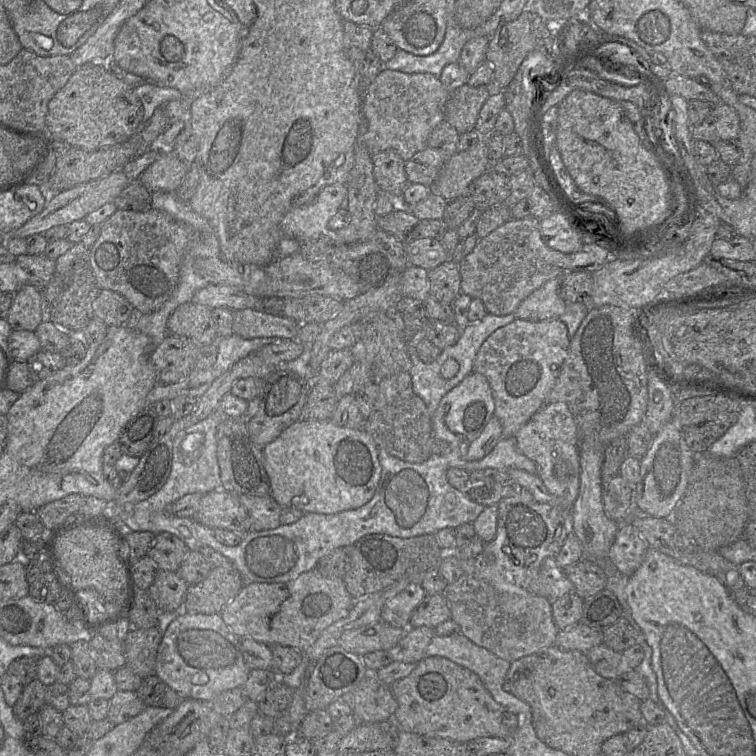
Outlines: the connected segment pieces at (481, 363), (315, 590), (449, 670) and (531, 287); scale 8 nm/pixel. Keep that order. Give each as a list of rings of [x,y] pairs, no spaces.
[[[516,318],[495,330],[483,342],[475,357],[473,371],[483,374],[488,380],[495,403],[494,416],[500,420],[503,438],[514,438],[518,430],[545,404],[567,357],[570,340],[567,326],[559,318],[541,321]]]
[[[313,569],[289,582],[246,582],[220,616],[239,638],[290,646],[305,653],[327,627],[349,614],[354,602],[343,579],[325,577]]]
[[[426,656],[408,676],[394,682],[391,690],[398,702],[393,720],[400,730],[425,737],[449,739],[455,744],[486,737],[510,738],[514,732],[503,723],[505,708],[494,700],[479,676],[447,658]]]
[[[528,216],[523,219],[510,219],[488,236],[480,238],[474,249],[458,265],[461,292],[481,299],[488,313],[506,315],[514,313],[521,301],[546,281],[571,271],[571,255],[547,246],[541,235],[541,221],[534,216]]]

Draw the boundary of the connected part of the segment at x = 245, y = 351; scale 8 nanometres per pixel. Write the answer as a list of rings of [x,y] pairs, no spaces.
[[[235,333],[228,337],[218,338],[215,343],[217,347],[217,359],[212,368],[223,374],[236,362],[257,352],[265,345],[278,344],[284,340],[291,339],[277,337],[244,339]]]

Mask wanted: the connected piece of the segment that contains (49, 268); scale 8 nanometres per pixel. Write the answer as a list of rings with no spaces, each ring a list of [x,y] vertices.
[[[43,255],[16,256],[16,264],[23,271],[26,284],[44,290],[50,283],[56,269],[56,262]]]

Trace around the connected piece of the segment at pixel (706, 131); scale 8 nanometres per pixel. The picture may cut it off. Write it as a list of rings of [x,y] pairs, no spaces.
[[[714,105],[711,113],[703,122],[691,128],[694,140],[716,143],[737,139],[740,132],[740,120],[737,113],[728,105]]]

